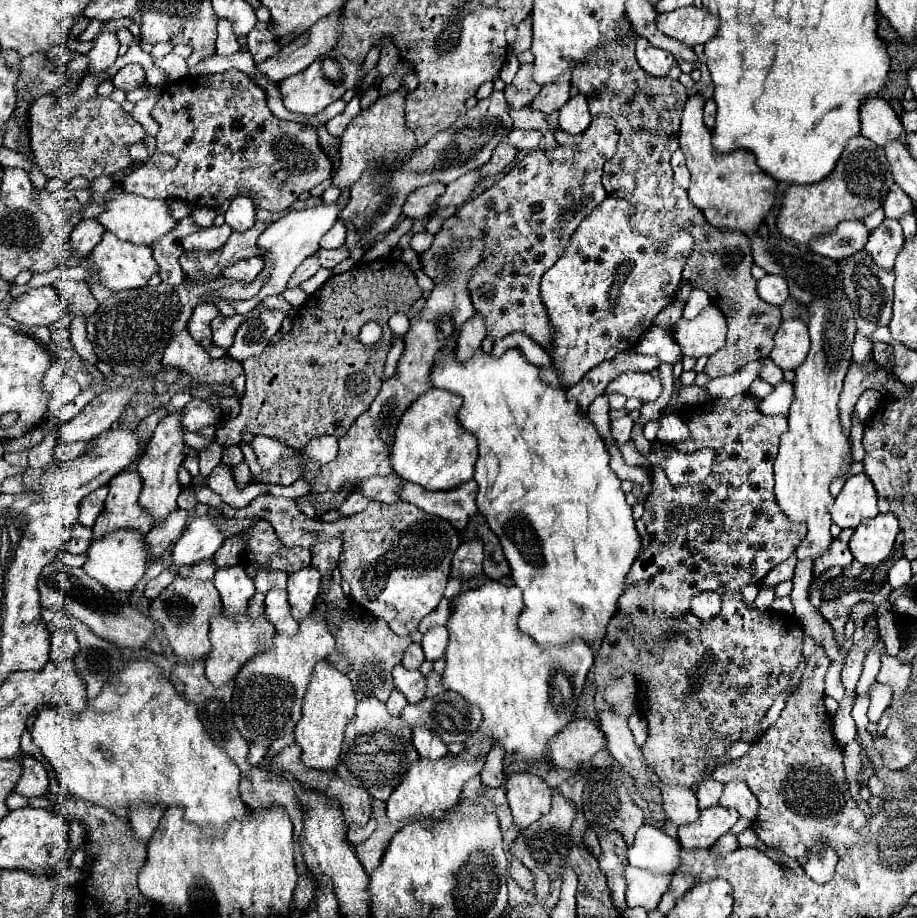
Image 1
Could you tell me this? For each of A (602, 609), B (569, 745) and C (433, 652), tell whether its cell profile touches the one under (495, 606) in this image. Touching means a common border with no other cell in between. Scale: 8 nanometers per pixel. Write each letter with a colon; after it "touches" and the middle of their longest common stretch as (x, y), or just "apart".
A: touches (533, 638)
B: touches (553, 737)
C: touches (447, 641)

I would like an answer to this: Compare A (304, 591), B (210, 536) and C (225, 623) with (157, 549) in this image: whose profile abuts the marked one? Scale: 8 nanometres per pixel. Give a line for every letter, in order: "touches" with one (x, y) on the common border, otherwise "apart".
A: apart
B: touches (181, 533)
C: apart

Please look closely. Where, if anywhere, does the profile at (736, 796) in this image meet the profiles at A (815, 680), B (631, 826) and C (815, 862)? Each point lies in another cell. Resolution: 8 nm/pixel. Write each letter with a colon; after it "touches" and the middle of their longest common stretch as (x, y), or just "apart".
A: touches (749, 790)
B: apart
C: apart

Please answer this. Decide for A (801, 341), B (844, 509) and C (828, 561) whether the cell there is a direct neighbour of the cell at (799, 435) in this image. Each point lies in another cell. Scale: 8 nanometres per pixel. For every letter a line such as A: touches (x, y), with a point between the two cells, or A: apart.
A: touches (809, 347)
B: touches (830, 512)
C: touches (824, 552)

